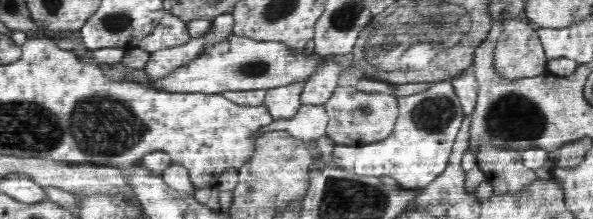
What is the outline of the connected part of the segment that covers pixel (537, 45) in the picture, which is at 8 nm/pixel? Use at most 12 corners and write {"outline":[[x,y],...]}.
{"outline":[[504,17],[494,69],[504,79],[547,73],[536,27]]}

